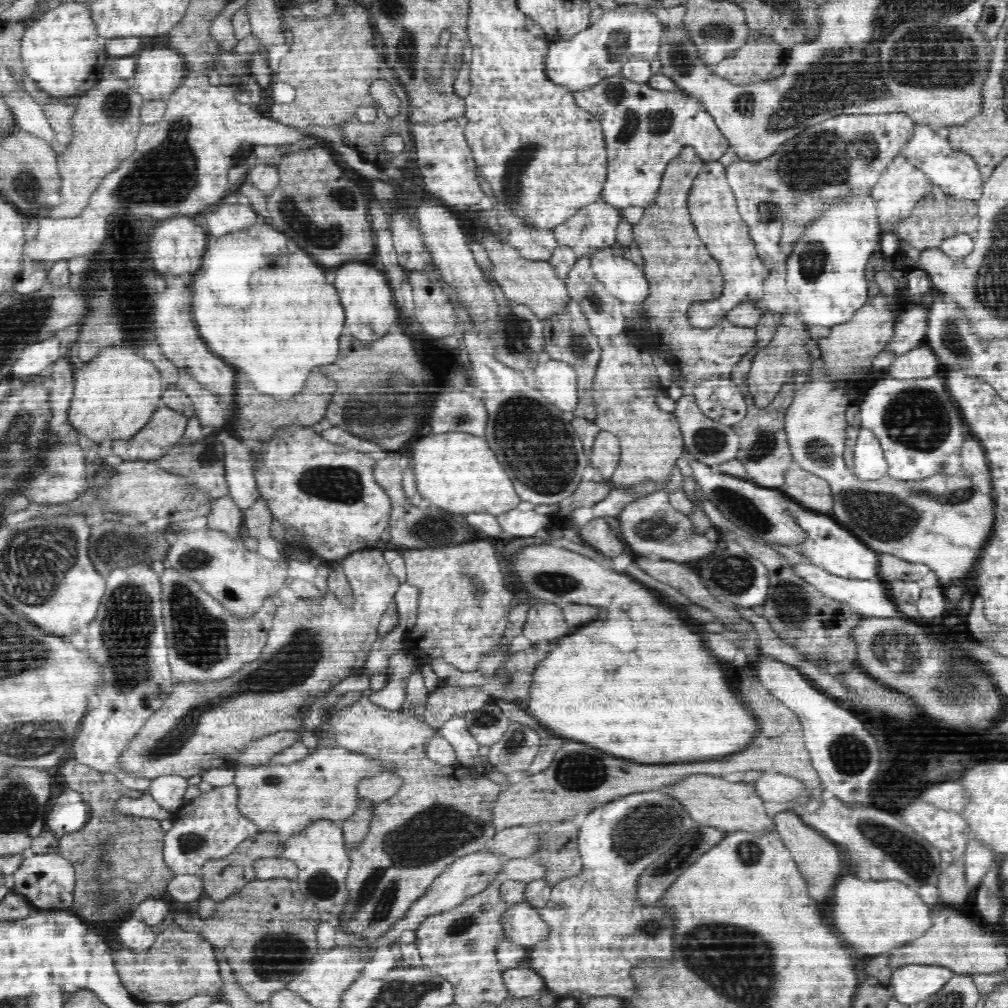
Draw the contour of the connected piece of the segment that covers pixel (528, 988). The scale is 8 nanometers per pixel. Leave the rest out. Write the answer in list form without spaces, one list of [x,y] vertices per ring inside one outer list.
[[[518,966],[516,968],[508,968],[502,972],[502,979],[508,995],[515,997],[532,997],[545,989],[544,979],[538,975],[532,968]]]

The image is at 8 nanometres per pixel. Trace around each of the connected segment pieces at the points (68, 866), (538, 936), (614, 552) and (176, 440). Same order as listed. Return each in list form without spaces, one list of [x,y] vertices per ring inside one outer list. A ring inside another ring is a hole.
[[[59,853],[31,854],[24,858],[18,870],[12,874],[14,888],[11,893],[26,897],[35,910],[66,910],[72,906],[76,878],[75,869],[68,859]]]
[[[526,902],[510,904],[500,921],[506,940],[520,946],[532,948],[550,934],[550,925],[546,925],[536,907]]]
[[[604,517],[593,518],[581,526],[579,536],[594,549],[607,557],[614,558],[624,552],[624,544],[617,530],[613,529]]]
[[[160,406],[133,437],[113,440],[113,453],[123,461],[140,459],[158,462],[167,449],[182,442],[188,420],[172,408]]]

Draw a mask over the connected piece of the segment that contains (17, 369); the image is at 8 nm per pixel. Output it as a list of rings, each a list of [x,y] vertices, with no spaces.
[[[48,338],[38,344],[30,344],[22,350],[20,360],[14,362],[12,376],[48,376],[48,370],[60,356],[60,339]]]

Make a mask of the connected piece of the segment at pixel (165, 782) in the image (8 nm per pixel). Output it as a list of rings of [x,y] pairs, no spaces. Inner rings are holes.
[[[162,775],[151,779],[149,794],[165,810],[174,812],[184,804],[188,779],[180,775]]]

